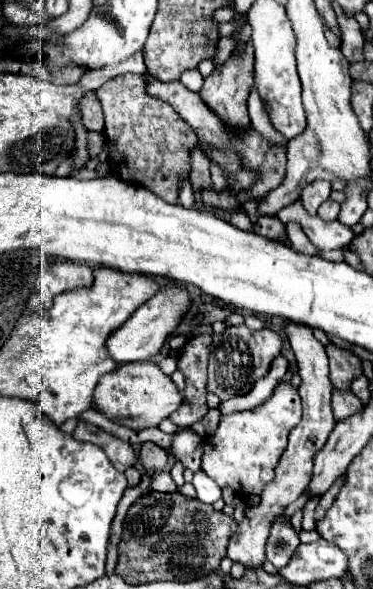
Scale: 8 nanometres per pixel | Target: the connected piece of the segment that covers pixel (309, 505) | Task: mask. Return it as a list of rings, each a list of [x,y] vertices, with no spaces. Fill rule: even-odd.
[[[321,496],[309,499],[303,508],[302,530],[311,531],[315,529],[316,523],[314,520],[314,515],[320,499]]]

